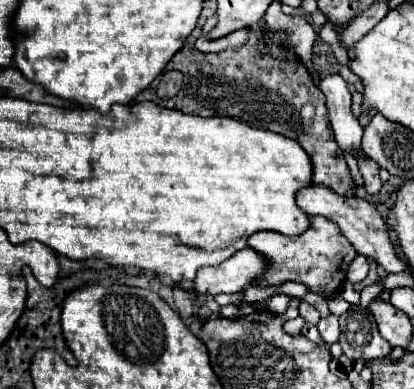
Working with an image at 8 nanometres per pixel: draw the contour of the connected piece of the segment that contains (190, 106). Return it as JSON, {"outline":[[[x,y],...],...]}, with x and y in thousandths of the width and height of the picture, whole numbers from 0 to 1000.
{"outline":[[[640,54],[597,69],[601,105],[582,121],[543,126],[529,136],[486,136],[471,126],[476,90],[486,90],[486,59],[452,95],[442,126],[413,152],[403,177],[432,177],[442,188],[442,224],[428,249],[394,260],[374,244],[374,213],[341,234],[331,260],[370,260],[403,280],[428,280],[442,290],[481,301],[543,301],[543,260],[563,260],[558,301],[592,311],[611,326],[679,342],[713,357],[756,414],[756,465],[800,486],[814,501],[848,506],[857,481],[843,450],[829,388],[819,388],[804,337],[795,321],[795,296],[785,275],[785,244],[756,219],[746,188],[722,157],[717,136],[688,116],[688,80],[659,85]]]}

